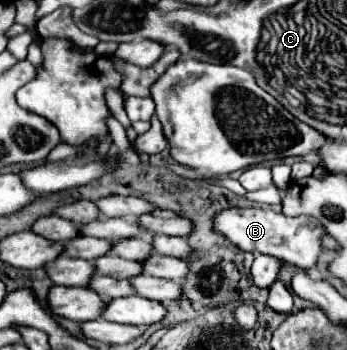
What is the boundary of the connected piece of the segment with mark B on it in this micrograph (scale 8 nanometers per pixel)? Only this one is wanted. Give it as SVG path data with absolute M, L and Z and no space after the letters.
M224 208L214 216L214 230L218 234L224 234L234 246L244 252L260 252L266 256L274 256L298 268L312 268L318 254L322 252L320 236L324 234L324 228L312 216L288 218L284 214L276 214L274 210L264 208Z

